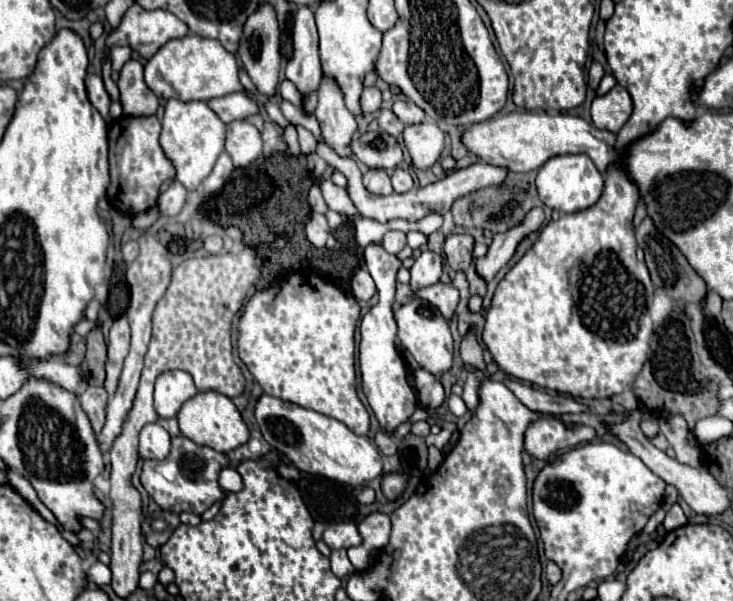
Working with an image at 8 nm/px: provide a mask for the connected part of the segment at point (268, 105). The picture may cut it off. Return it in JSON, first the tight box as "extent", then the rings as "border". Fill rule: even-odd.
{"extent":[264,99,290,129],"border":[[[277,99],[277,103],[268,100],[264,105],[270,118],[276,122],[282,129],[285,129],[290,122],[283,116]]]}

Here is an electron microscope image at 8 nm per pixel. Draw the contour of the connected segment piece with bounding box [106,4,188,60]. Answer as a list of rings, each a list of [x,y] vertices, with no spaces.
[[[132,4],[122,16],[118,28],[106,36],[106,46],[128,46],[142,58],[152,58],[160,46],[172,38],[188,34],[188,26],[168,10],[144,10]]]

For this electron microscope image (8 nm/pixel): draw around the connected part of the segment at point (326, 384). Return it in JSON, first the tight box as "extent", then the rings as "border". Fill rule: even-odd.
{"extent":[238,270,370,436],"border":[[[304,270],[304,272],[290,272],[290,276],[268,288],[268,290],[262,290],[262,292],[256,292],[252,296],[252,300],[246,304],[244,308],[244,314],[240,318],[240,338],[238,338],[238,354],[240,354],[240,360],[246,364],[246,368],[250,370],[250,374],[256,378],[256,382],[264,388],[264,392],[268,396],[274,396],[274,398],[280,398],[280,400],[288,400],[288,402],[294,402],[302,408],[308,408],[308,410],[314,410],[314,412],[320,412],[320,414],[326,414],[330,418],[336,418],[340,422],[344,422],[354,434],[360,434],[360,436],[366,436],[368,430],[370,430],[370,414],[368,410],[364,408],[364,404],[360,402],[358,394],[356,394],[356,370],[354,370],[354,328],[356,328],[356,322],[360,318],[360,306],[356,304],[354,298],[348,298],[344,296],[344,292],[334,284],[334,282],[314,273],[312,276],[310,271]]]}

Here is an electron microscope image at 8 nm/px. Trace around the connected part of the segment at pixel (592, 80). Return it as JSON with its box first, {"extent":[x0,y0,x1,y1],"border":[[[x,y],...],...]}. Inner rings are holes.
{"extent":[588,60,604,90],"border":[[[594,60],[592,66],[590,66],[590,70],[588,70],[588,86],[596,90],[596,88],[598,88],[598,82],[600,82],[602,76],[604,76],[604,70],[602,70],[602,66]]]}

